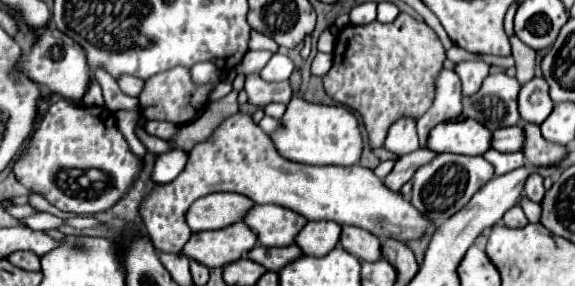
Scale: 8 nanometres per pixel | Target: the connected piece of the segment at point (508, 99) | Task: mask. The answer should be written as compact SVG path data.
M504 72L490 74L474 96L462 98L462 114L482 122L490 130L514 126L520 122L518 92L520 82L516 78L510 78Z

